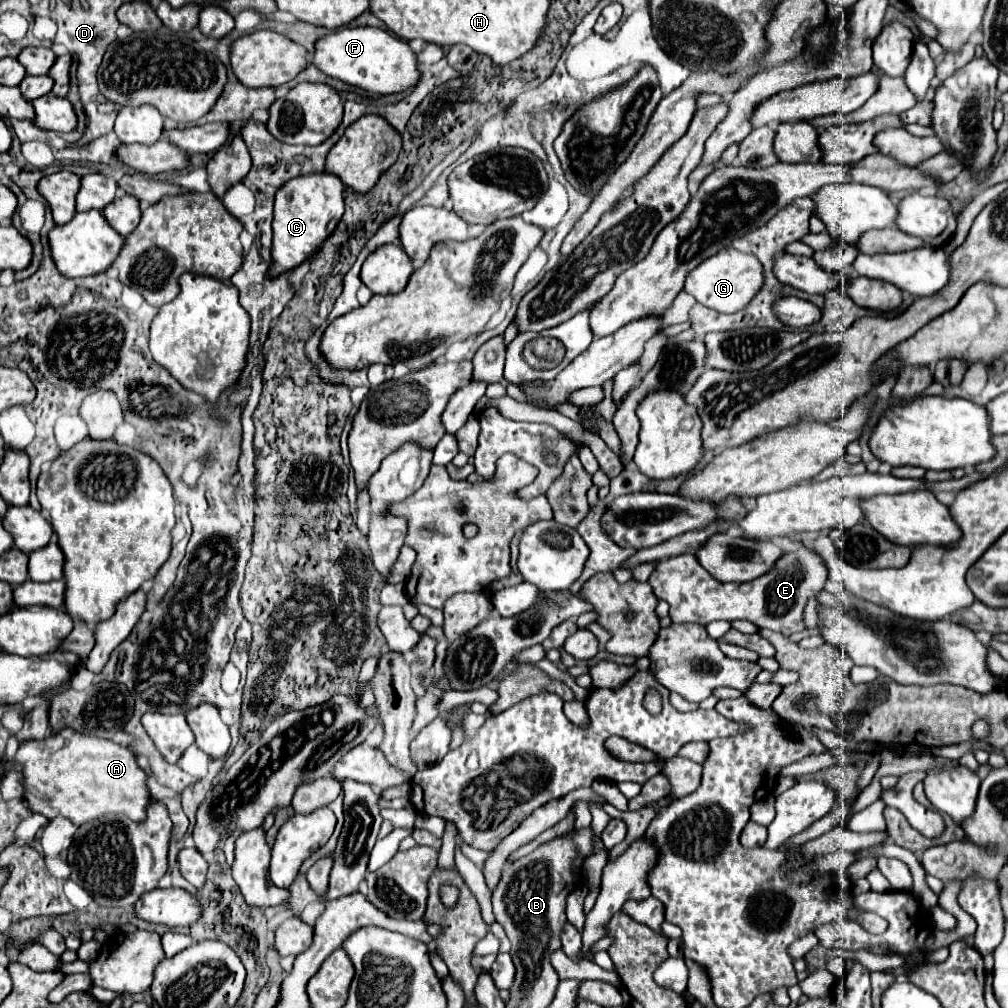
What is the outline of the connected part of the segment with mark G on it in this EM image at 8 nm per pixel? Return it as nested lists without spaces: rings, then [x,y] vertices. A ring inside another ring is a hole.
[[[725,248],[715,256],[707,258],[705,262],[701,262],[695,270],[691,270],[683,290],[695,296],[697,302],[717,312],[739,312],[757,296],[763,284],[765,284],[763,266],[753,254],[743,254],[735,248]]]

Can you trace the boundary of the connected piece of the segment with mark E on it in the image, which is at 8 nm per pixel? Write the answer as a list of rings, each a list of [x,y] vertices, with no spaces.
[[[799,544],[795,552],[785,552],[777,558],[777,564],[773,564],[769,574],[751,582],[719,582],[697,562],[695,554],[685,552],[659,560],[649,576],[649,584],[659,600],[669,602],[669,616],[673,622],[695,622],[707,626],[707,622],[713,620],[749,620],[757,628],[769,628],[791,636],[805,630],[803,610],[807,600],[823,590],[827,578],[829,570],[825,568],[825,562],[821,562],[821,556],[817,556],[813,548]]]

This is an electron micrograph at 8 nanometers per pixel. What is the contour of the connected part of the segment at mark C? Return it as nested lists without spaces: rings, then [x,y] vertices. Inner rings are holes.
[[[313,172],[291,178],[277,190],[273,218],[273,276],[299,266],[313,250],[319,250],[321,242],[335,230],[345,212],[343,200],[345,184],[331,172]]]

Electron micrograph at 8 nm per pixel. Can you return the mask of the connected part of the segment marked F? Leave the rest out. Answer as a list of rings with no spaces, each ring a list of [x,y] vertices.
[[[373,26],[343,28],[329,36],[323,36],[315,44],[313,64],[327,76],[339,78],[347,84],[359,86],[371,94],[393,94],[405,92],[419,80],[417,54],[407,42]]]

